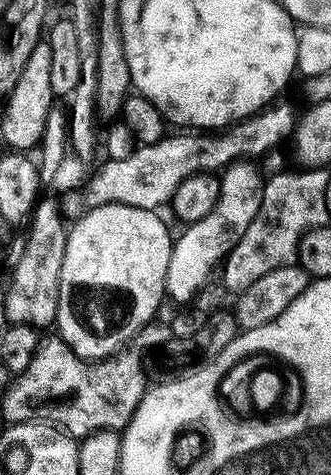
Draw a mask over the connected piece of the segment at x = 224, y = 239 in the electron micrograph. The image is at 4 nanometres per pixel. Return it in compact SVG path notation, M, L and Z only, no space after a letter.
M240 160L225 168L220 175L219 198L211 212L202 220L190 223L183 234L176 235L165 281L165 292L170 303L189 304L196 299L193 297L208 284L213 273L218 273L225 258L259 212L265 180L252 164L252 161Z

